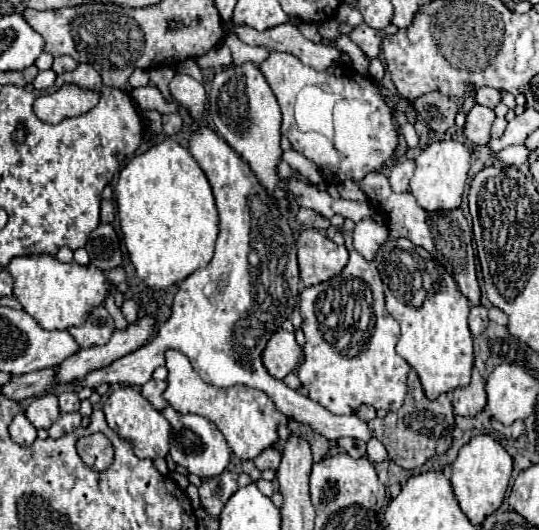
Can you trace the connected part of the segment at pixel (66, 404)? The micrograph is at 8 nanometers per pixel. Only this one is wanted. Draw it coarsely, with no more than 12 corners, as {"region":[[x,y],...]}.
{"region":[[73,390],[61,392],[59,408],[79,412],[81,400]]}

